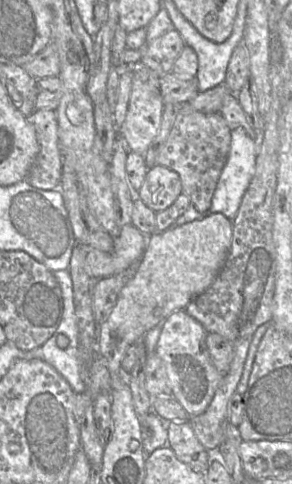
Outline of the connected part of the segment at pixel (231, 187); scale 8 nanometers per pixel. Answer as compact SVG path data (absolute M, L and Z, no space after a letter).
M243 128L233 129L231 131L229 153L214 191L210 208L201 213L197 211L193 205L190 205L186 212L181 215L172 226L180 226L195 220L202 220L214 213L223 214L233 223L240 208L243 196L255 175L256 156L256 141L251 138Z

